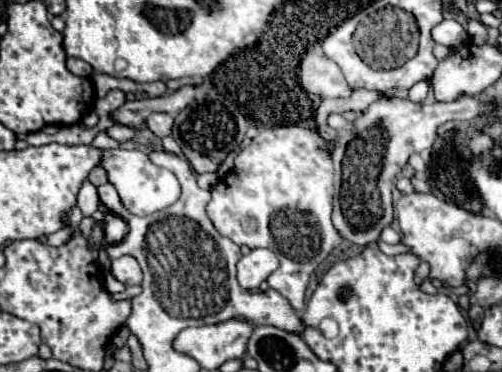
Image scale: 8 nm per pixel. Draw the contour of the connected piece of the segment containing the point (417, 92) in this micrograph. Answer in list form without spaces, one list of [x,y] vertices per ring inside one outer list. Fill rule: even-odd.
[[[418,82],[416,86],[412,86],[412,90],[410,90],[408,98],[410,98],[412,102],[424,102],[424,98],[426,98],[428,90],[430,90],[428,82]]]

